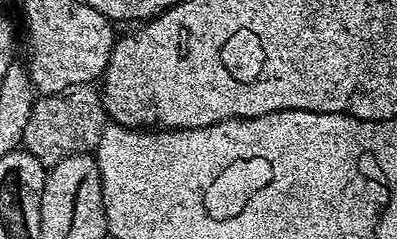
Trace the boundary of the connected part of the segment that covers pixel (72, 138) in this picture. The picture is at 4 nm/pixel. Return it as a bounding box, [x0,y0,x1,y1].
[23,84,107,168]

